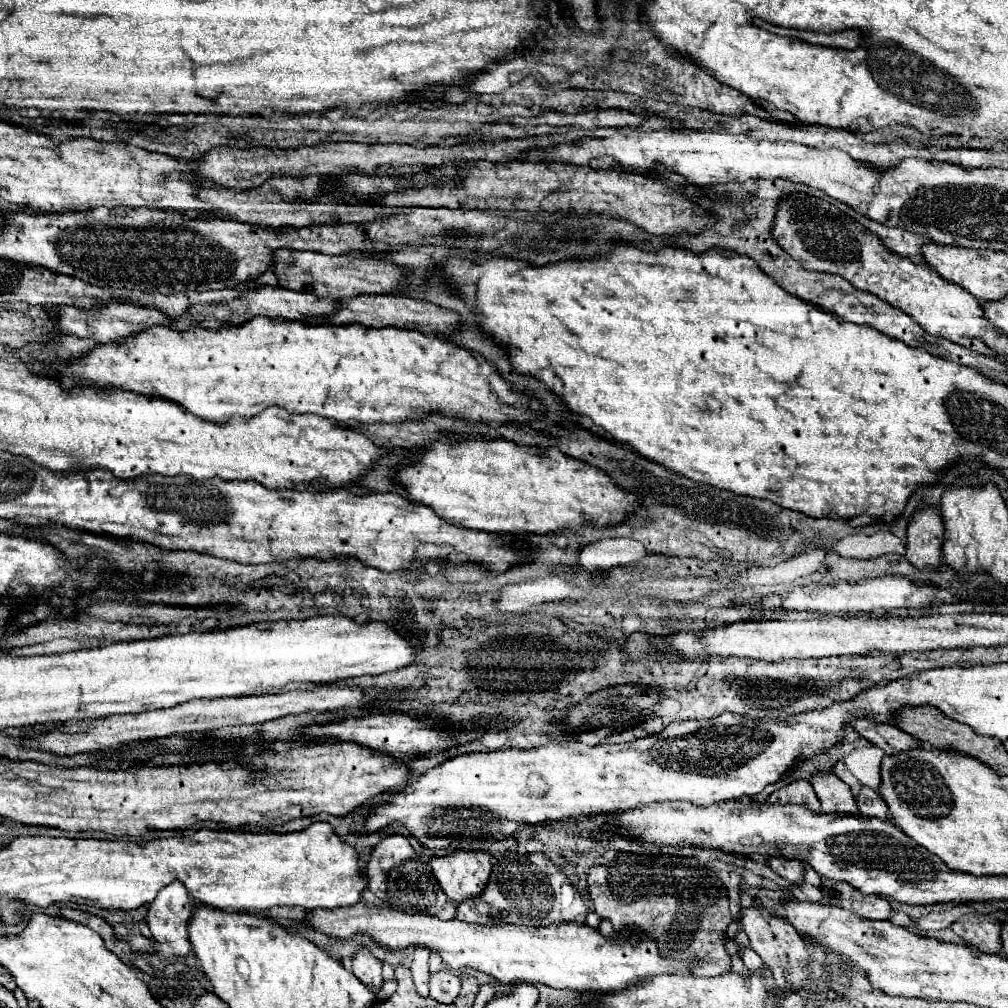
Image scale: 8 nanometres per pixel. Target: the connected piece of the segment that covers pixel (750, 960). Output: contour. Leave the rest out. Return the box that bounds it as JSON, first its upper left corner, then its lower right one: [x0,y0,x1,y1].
[741,947,763,973]

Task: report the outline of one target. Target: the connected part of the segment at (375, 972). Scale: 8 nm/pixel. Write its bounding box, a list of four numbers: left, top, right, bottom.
[353,949,383,989]

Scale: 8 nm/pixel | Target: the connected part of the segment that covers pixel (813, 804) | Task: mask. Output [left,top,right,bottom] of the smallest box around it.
[769,781,819,813]

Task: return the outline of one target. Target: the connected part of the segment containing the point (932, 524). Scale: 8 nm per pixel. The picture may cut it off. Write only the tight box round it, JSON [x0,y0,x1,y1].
[907,509,943,569]

